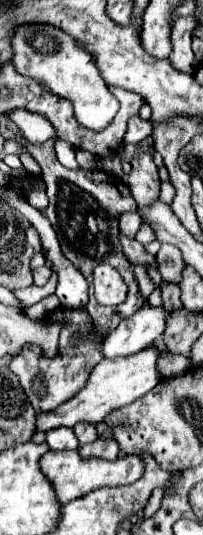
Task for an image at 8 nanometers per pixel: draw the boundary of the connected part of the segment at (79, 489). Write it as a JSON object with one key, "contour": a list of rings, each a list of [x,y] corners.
{"contour":[[[48,451],[42,457],[40,467],[42,467],[44,475],[52,481],[58,501],[60,503],[70,503],[72,499],[84,497],[90,491],[100,489],[100,487],[116,487],[116,485],[134,483],[144,473],[144,459],[140,459],[138,455],[126,455],[126,457],[118,457],[114,461],[82,459],[78,451]]]}

